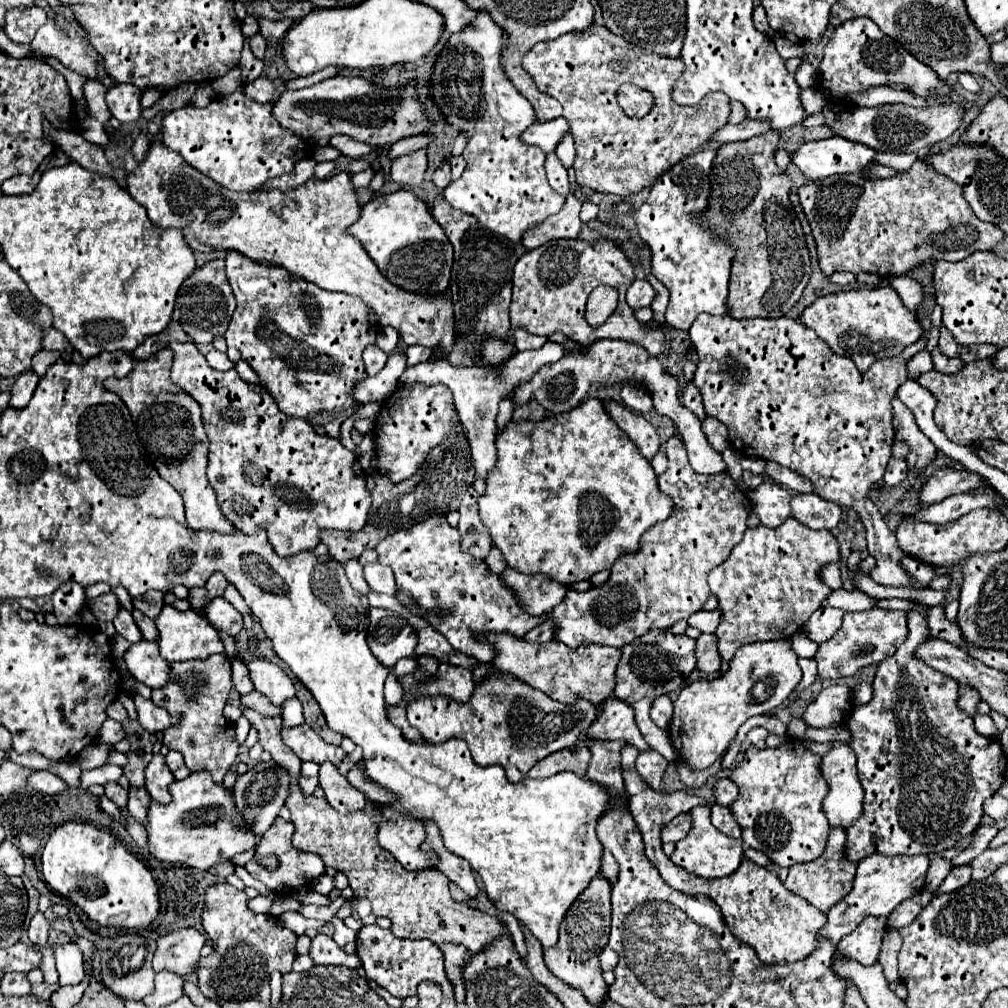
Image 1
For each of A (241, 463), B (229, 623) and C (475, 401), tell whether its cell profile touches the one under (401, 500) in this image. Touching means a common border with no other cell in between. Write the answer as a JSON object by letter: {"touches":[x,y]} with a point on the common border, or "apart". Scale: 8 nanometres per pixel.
{"A":{"touches":[366,519]},"B":"apart","C":{"touches":[470,453]}}

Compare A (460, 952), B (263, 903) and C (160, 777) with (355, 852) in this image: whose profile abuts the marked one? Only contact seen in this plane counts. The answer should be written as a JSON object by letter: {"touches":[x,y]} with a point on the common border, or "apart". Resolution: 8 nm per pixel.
{"A":{"touches":[457,943]},"B":"apart","C":"apart"}

